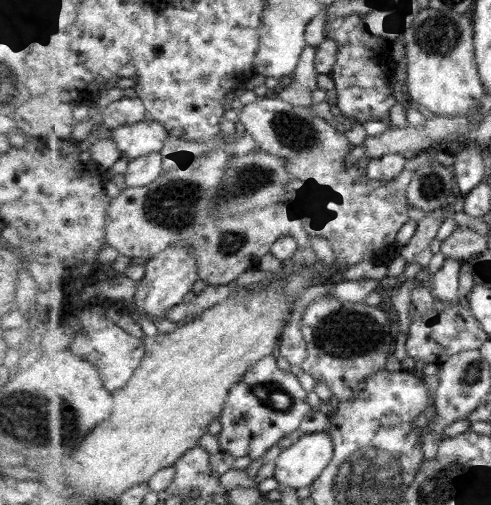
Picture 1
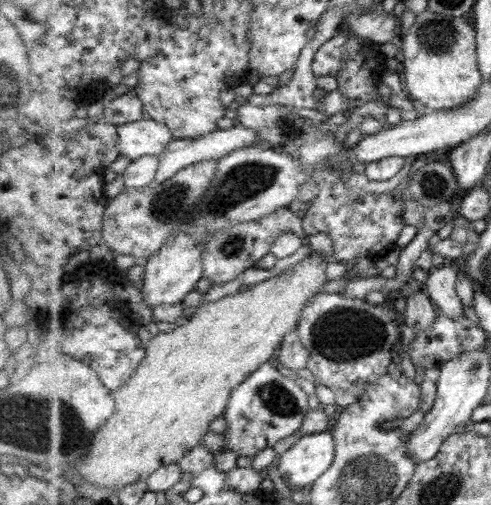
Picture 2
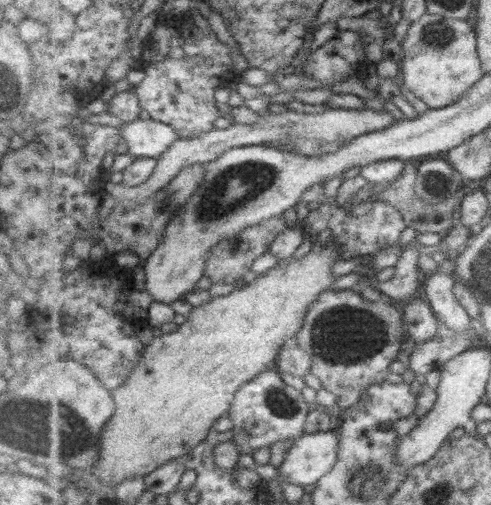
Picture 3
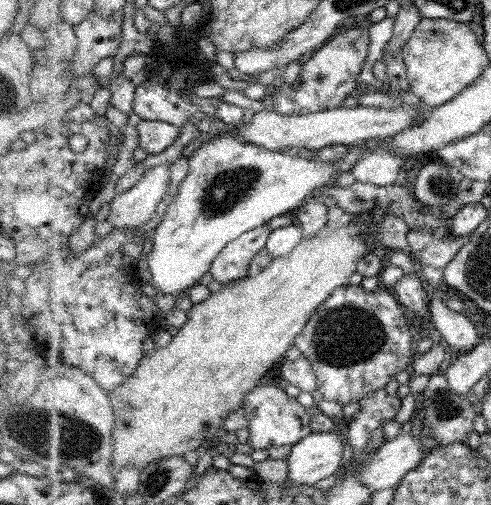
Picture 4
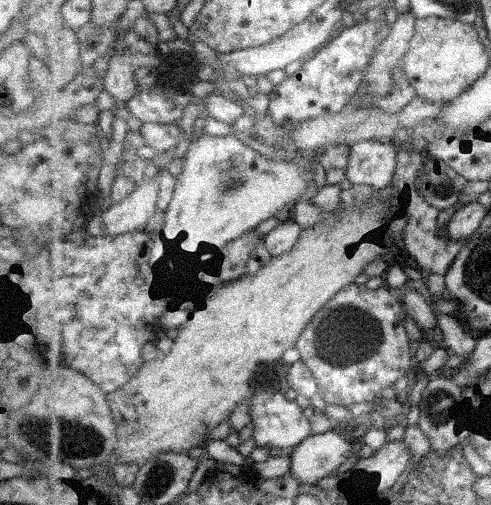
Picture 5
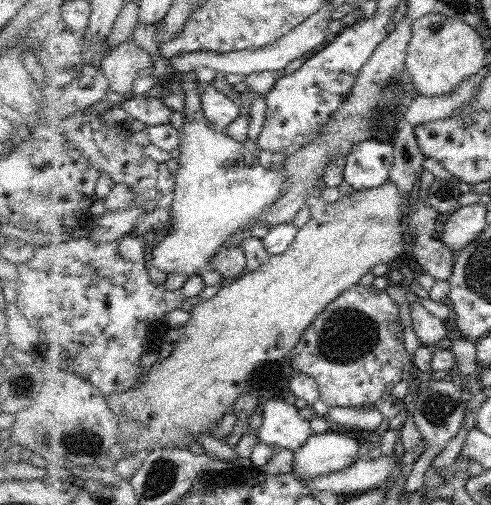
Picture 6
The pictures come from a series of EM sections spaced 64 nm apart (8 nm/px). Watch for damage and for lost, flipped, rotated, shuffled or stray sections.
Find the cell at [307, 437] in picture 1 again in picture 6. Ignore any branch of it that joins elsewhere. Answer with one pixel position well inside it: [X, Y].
[329, 453]

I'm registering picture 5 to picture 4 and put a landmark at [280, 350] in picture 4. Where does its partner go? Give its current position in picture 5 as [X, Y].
[280, 350]

